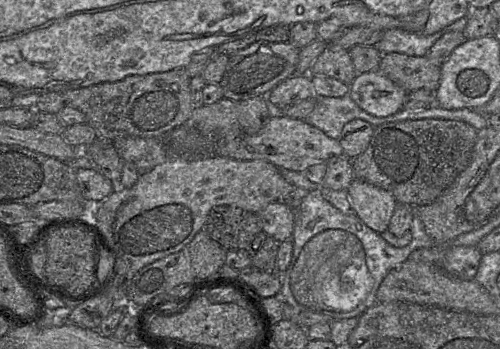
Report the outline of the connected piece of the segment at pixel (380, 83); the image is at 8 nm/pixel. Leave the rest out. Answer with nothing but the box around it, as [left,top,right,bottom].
[348,70,407,117]

